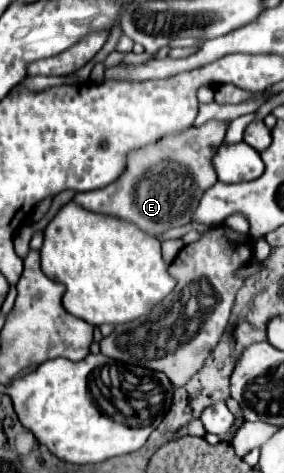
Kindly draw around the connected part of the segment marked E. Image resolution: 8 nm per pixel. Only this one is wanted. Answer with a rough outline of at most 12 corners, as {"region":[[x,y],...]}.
{"region":[[228,122],[130,152],[110,188],[76,194],[152,236],[190,222]]}

